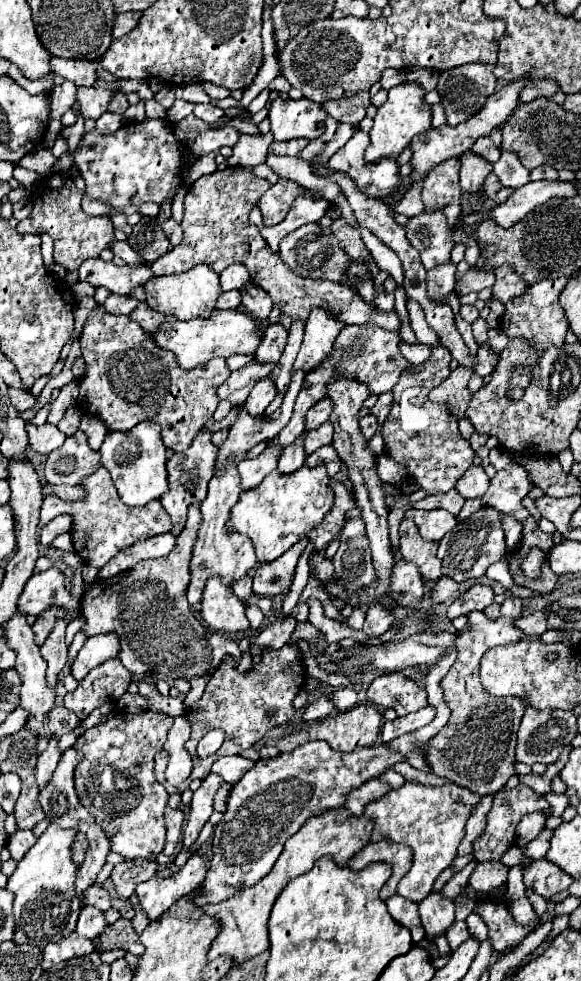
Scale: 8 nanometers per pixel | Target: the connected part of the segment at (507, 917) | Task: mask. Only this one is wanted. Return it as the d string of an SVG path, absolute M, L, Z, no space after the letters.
M483 901L475 911L487 923L489 939L493 943L493 949L499 951L499 953L511 949L513 945L517 945L537 925L537 919L531 921L529 925L525 925L525 927L517 925L513 921L511 913L505 909L505 905L495 905L493 901Z

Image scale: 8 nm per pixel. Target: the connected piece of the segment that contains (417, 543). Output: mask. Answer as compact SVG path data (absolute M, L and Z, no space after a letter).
M411 519L401 521L399 535L401 535L403 559L407 563L417 565L417 569L425 581L437 581L443 575L441 573L441 561L437 559L437 543L435 541L423 541Z

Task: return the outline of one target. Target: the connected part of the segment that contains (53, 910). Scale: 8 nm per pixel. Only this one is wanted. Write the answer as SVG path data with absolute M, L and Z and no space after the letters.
M51 825L25 853L23 861L19 861L15 873L9 877L7 891L11 891L15 899L19 899L17 903L23 903L15 907L15 945L27 943L43 949L47 943L61 941L75 931L81 905L75 893L77 865L71 861L73 837L73 829L61 829L59 825Z

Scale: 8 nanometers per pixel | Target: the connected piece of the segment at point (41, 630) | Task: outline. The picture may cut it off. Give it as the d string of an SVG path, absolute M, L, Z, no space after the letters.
M49 609L47 613L43 613L43 617L37 617L35 625L33 625L33 633L35 633L35 645L41 645L47 637L47 633L51 631L51 625L55 623L55 609Z

